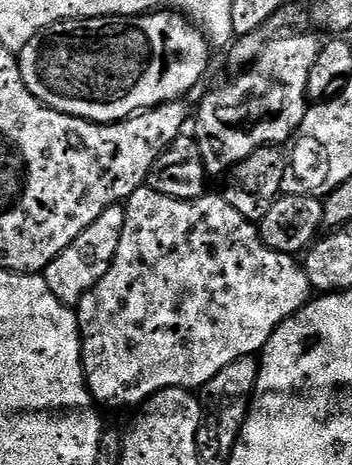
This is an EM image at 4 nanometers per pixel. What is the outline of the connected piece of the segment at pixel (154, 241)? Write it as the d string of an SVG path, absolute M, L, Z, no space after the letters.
M144 184L138 186L133 191L130 191L129 197L125 202L125 228L121 232L119 237L119 243L117 244L117 256L113 256L113 264L109 268L109 272L105 272L103 279L97 283L93 291L93 299L95 298L95 307L91 310L91 319L85 322L85 325L81 330L81 341L83 343L83 378L87 381L87 391L91 394L91 400L95 403L96 407L107 410L119 410L122 406L135 406L139 408L144 405L148 400L155 397L157 394L162 394L164 390L181 390L184 392L195 392L200 388L209 384L209 380L213 380L213 376L217 376L217 372L221 372L225 368L229 368L234 365L235 362L242 361L243 358L249 358L258 355L266 346L267 341L273 336L273 332L278 326L281 325L286 318L294 316L301 307L307 305L309 299L313 294L313 284L307 279L306 269L301 265L298 266L296 259L289 254L278 254L273 248L266 246L261 239L259 239L259 231L252 223L241 216L241 212L234 210L232 206L227 203L226 197L220 196L219 198L212 192L204 193L201 198L194 198L191 202L185 200L177 200L176 198L170 198L164 194L158 194L155 190L151 189L150 185Z

